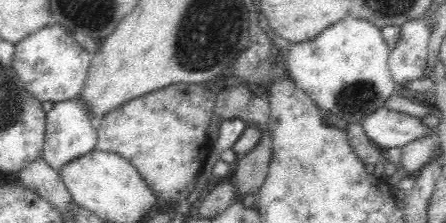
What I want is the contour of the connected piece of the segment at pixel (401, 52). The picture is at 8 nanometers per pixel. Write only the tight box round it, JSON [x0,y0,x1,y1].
[387,19,430,87]

